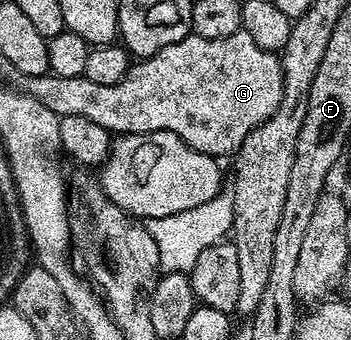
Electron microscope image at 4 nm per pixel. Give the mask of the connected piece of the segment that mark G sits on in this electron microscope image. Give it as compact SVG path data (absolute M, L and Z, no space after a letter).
M244 31L228 34L228 38L200 38L191 34L180 42L172 42L172 46L164 46L164 50L139 59L116 86L100 86L87 76L60 78L47 74L27 76L24 80L24 91L44 102L44 106L59 118L92 118L92 122L104 126L111 134L171 132L197 152L215 158L223 158L229 152L230 155L237 153L250 131L259 128L274 113L276 106L280 106L283 90L284 74L279 53L256 46L252 34Z

